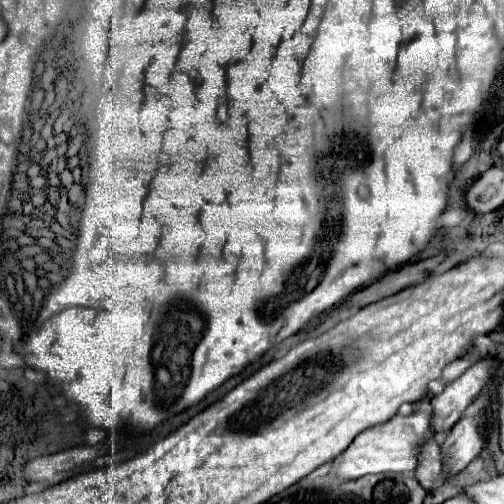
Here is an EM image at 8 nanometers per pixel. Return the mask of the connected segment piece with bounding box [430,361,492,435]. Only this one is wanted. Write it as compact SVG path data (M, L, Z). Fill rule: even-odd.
M480 361L476 365L472 365L462 377L458 377L456 381L448 383L446 389L440 393L440 395L434 395L430 405L432 405L432 427L436 427L436 435L442 435L446 431L450 431L454 427L454 423L460 419L462 411L472 403L472 399L482 391L482 387L488 383L490 379L490 371L492 371L492 365L490 361Z

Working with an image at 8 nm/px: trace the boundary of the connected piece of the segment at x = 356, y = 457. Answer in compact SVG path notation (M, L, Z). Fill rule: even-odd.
M412 413L410 417L394 415L388 419L388 423L382 423L380 427L370 427L368 431L362 431L354 441L352 447L342 451L332 463L330 473L338 479L358 479L364 475L376 475L386 471L414 471L418 463L418 449L426 441L426 437L432 433L430 429L430 415L428 413Z

